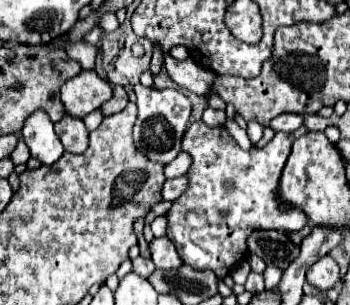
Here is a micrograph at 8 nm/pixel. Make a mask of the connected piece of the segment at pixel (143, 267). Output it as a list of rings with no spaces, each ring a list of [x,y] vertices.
[[[137,256],[137,258],[131,260],[131,262],[133,262],[133,272],[137,272],[137,274],[143,276],[143,278],[147,278],[147,276],[155,270],[155,264],[153,264],[151,260],[141,258],[141,256]]]

